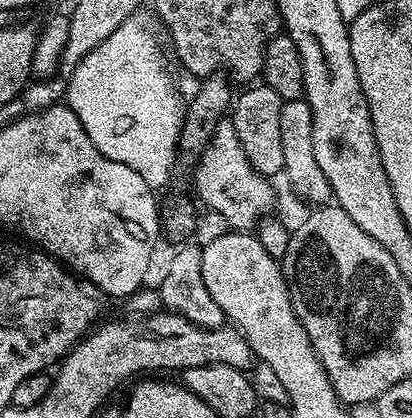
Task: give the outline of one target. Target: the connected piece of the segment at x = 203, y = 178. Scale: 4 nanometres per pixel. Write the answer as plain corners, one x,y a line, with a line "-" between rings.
223,120
216,124
216,132
212,132
206,147
197,155
198,167
194,170
194,186
198,189
198,198
205,209
220,212
224,220
228,220
231,231
250,232
257,227
263,218
271,213
274,206
274,190
270,187
271,179
265,174
256,172
250,163
250,157
244,152
240,138
236,136
233,121

